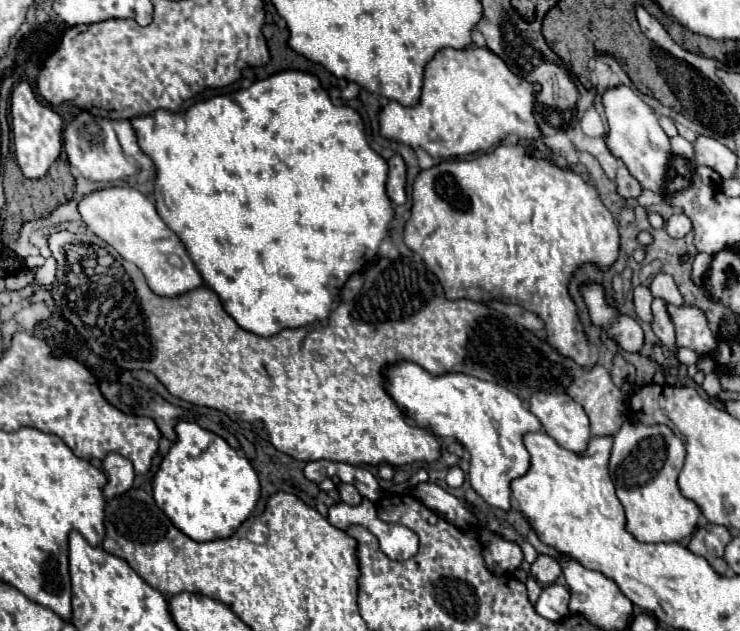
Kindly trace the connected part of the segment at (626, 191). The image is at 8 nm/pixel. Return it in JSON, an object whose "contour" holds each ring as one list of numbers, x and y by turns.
{"contour":[[623,164,617,170,615,182,617,182,617,194,623,198,637,198,641,192,641,184,629,174,629,170]]}

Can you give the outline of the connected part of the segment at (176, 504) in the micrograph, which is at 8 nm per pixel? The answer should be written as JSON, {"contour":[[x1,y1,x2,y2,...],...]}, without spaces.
{"contour":[[195,422,175,426,177,440,163,456,153,476,155,504,171,522,197,542,229,538,249,518,259,500,259,478,251,462,237,454,221,436]]}

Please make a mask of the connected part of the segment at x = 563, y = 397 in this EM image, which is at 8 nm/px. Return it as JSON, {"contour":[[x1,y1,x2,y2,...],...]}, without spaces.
{"contour":[[537,390,529,398,529,410,539,418,543,430,563,448,583,452,591,438,583,408,567,394]]}

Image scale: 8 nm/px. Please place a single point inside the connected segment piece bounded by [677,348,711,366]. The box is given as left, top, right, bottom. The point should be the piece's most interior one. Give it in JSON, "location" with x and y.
{"location":[686,355]}

